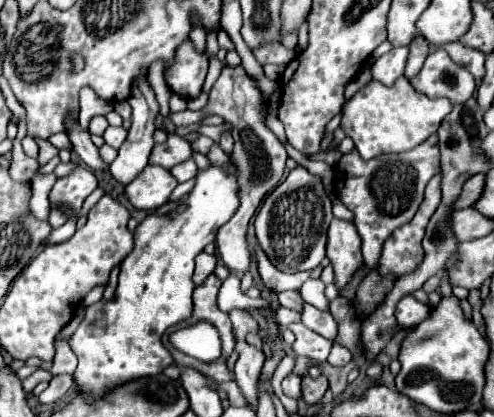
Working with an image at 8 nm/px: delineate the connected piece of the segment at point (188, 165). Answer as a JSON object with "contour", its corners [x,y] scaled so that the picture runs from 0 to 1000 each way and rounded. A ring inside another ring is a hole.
{"contour":[[[385,379],[385,384],[364,388],[360,398],[352,398],[344,412],[348,412],[348,422],[352,422],[360,436],[377,436],[377,432],[389,432],[389,427],[397,422],[401,403],[397,403],[397,388]]]}

